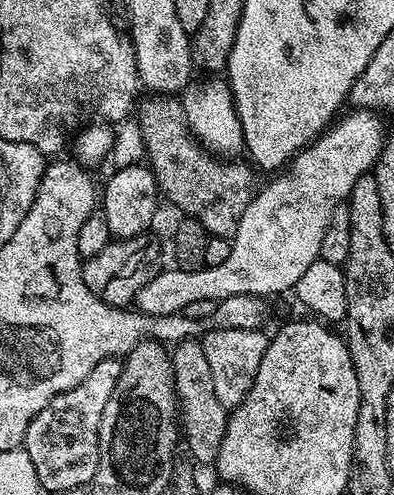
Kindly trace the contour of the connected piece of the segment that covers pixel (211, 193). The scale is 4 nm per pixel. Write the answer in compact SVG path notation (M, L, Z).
M151 95L146 99L148 101L144 105L142 102L138 106L137 120L141 135L144 136L145 161L153 171L160 194L166 200L173 202L184 215L201 223L210 236L228 239L234 237L237 227L241 223L241 215L245 215L245 207L249 207L251 198L257 192L255 177L251 174L252 166L250 164L242 165L239 159L220 159L215 154L208 153L199 144L199 140L193 136L191 128L187 125L182 100L171 95Z

